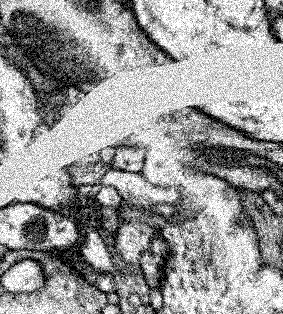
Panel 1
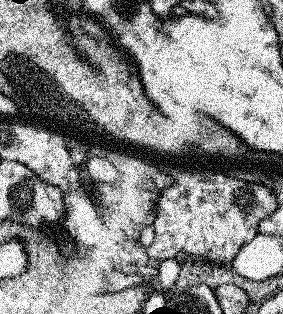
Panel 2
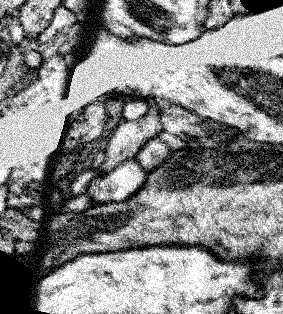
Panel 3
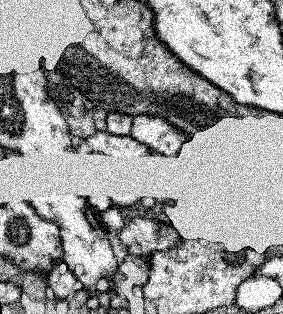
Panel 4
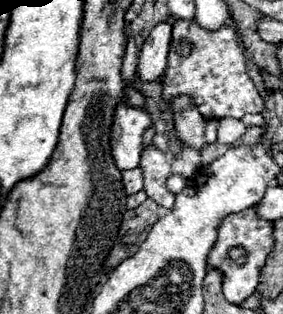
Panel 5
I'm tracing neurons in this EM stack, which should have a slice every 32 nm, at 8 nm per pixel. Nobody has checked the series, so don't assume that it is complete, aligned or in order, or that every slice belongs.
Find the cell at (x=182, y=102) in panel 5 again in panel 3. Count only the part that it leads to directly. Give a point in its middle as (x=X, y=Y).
(x=90, y=127)

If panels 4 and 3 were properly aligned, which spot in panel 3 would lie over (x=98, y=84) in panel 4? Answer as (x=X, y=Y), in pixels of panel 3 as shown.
(x=203, y=167)

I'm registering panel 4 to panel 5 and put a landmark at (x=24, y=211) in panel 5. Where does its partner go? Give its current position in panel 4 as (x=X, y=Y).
(x=127, y=15)

